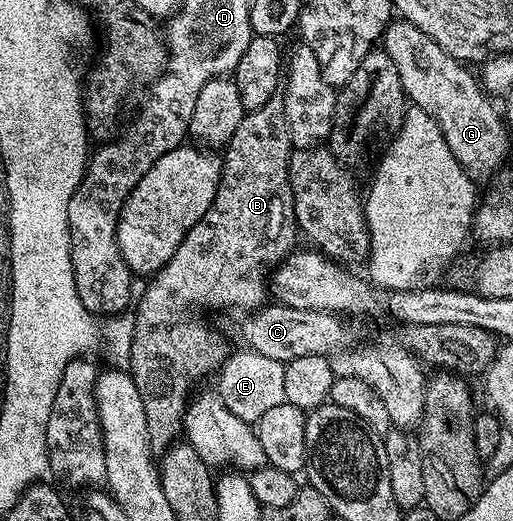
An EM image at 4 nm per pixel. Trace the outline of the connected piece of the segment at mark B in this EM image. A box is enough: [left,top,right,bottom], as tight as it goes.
[129,95,296,454]

